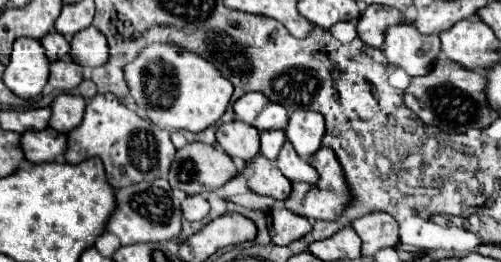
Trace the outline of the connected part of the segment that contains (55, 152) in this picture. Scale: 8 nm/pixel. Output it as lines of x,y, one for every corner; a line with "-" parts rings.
53,128
23,134
21,146
25,152
25,158
29,162
55,162
63,160
63,154
67,150
67,134
61,134

